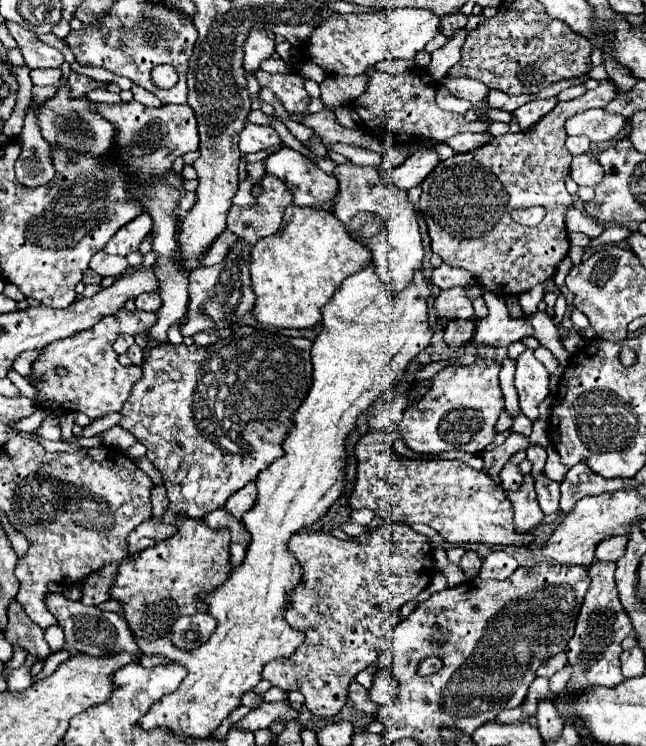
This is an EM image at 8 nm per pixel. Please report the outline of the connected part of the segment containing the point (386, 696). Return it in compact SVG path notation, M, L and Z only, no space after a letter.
M380 670L374 676L372 688L368 690L368 694L372 702L376 702L378 706L386 706L398 696L398 680L390 674L390 670Z

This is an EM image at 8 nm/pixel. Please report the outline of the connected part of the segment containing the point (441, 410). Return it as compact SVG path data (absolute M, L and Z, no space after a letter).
M478 358L470 366L448 366L432 378L430 392L404 412L398 432L404 444L418 454L464 450L478 454L494 440L494 426L504 410L504 396L498 382L500 364L492 358Z

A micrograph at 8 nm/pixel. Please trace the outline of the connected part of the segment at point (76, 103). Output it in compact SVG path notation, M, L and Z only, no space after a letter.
M68 86L60 88L58 94L40 108L38 124L42 128L42 136L50 144L60 144L62 148L72 148L72 150L78 148L94 156L108 152L108 148L112 148L112 124L100 120L100 116L92 116L92 112L88 112L88 104L90 102L86 98L68 100Z

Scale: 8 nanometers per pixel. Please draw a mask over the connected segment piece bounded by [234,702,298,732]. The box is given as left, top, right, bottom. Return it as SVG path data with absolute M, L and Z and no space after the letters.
M262 702L258 708L254 708L244 720L240 720L238 724L234 724L240 730L258 730L258 728L268 728L274 720L284 718L286 722L290 720L298 720L298 712L290 708L288 702Z

